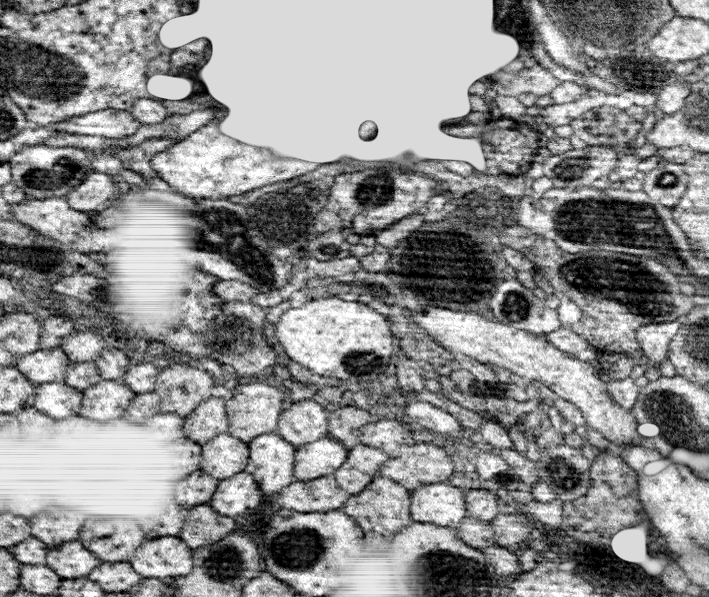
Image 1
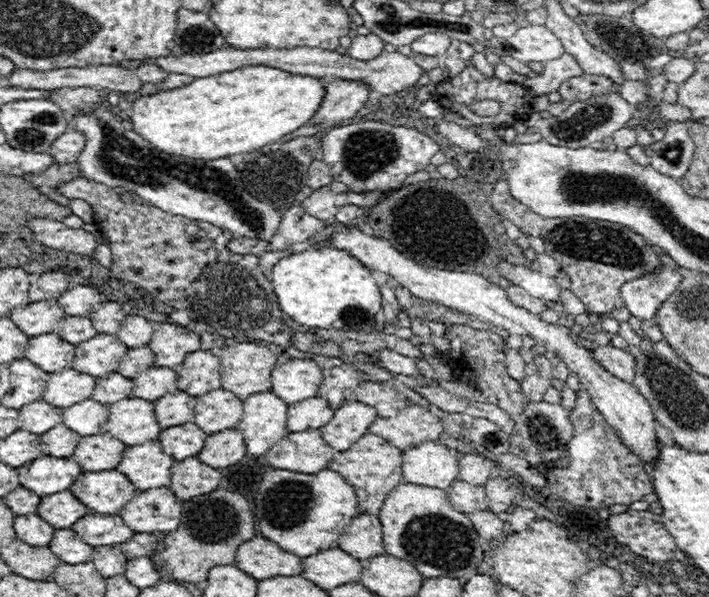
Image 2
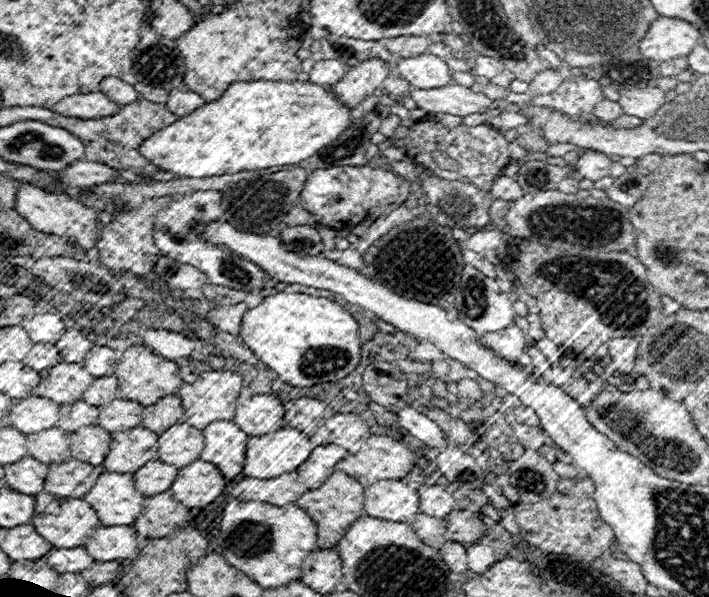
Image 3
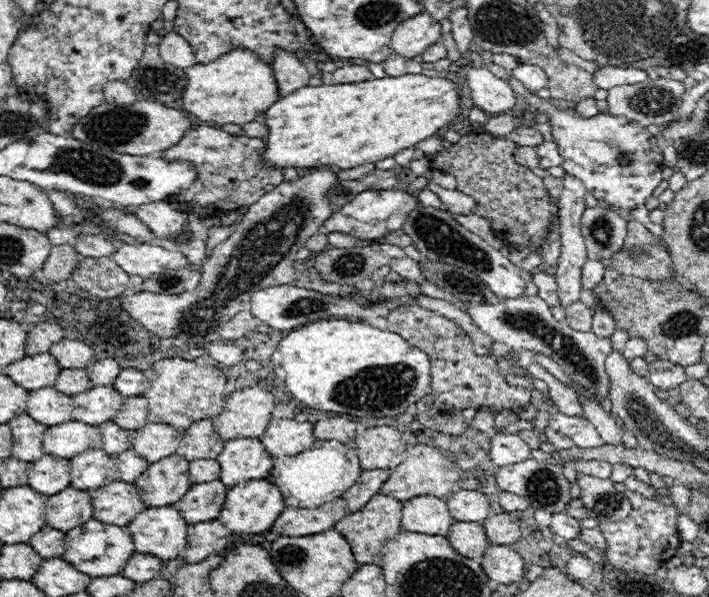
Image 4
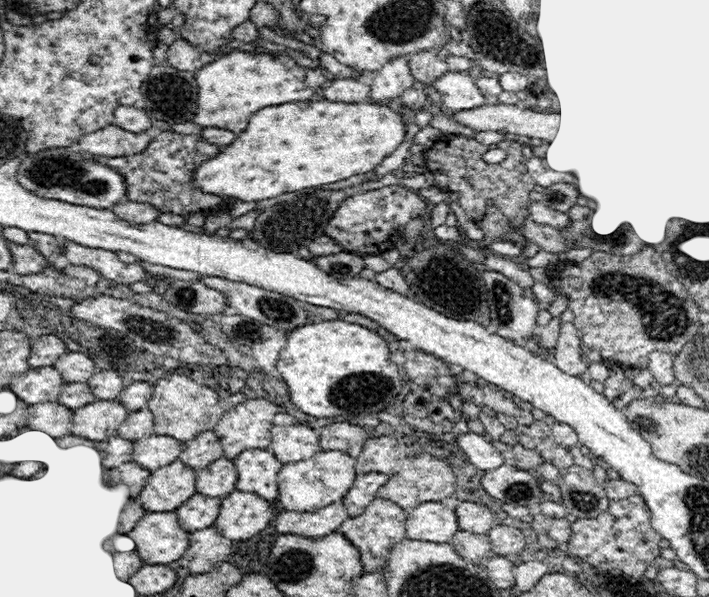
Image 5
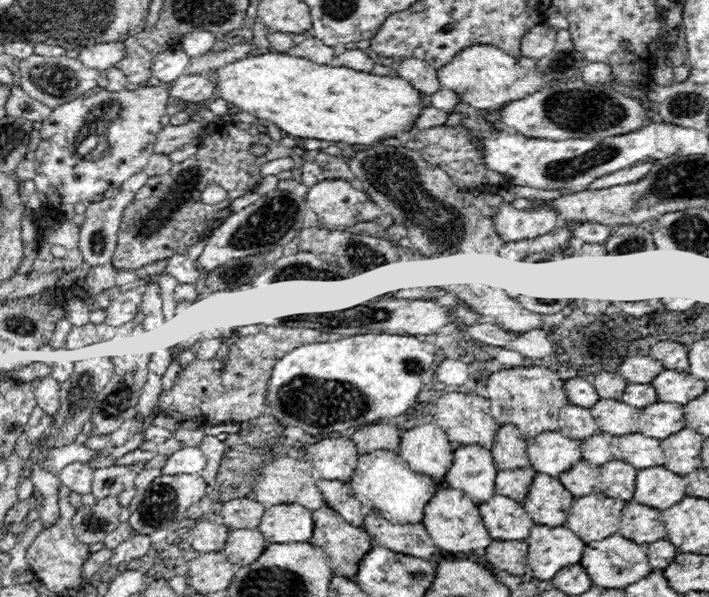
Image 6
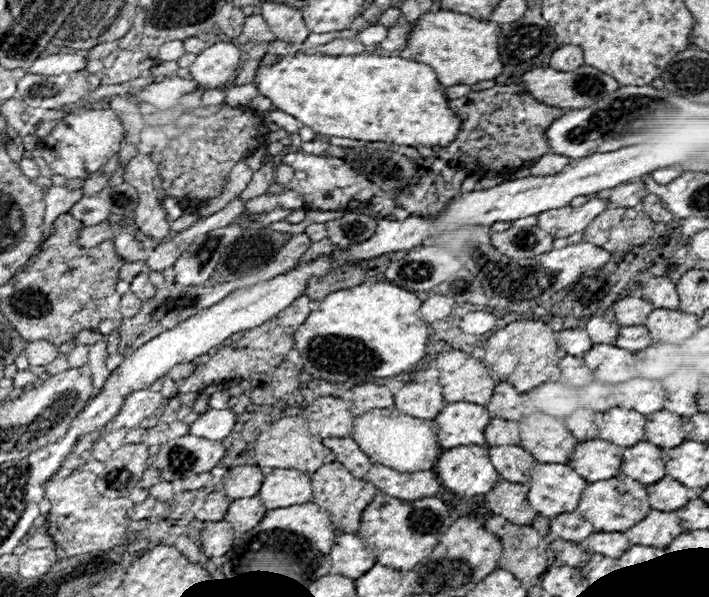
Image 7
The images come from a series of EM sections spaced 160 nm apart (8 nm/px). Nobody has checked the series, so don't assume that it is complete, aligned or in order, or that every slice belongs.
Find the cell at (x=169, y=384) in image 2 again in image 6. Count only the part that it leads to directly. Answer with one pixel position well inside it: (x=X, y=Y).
(x=551, y=453)

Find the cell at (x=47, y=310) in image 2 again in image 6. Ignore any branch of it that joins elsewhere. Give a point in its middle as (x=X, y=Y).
(x=674, y=386)

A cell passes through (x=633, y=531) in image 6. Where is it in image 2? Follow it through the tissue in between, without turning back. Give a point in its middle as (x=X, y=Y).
(x=59, y=442)

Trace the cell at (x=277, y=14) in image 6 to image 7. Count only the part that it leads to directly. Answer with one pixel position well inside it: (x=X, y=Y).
(x=287, y=23)

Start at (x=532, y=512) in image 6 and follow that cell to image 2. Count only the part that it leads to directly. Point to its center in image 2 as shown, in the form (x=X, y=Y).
(x=175, y=408)

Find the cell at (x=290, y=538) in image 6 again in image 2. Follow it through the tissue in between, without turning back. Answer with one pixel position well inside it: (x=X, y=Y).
(x=427, y=465)

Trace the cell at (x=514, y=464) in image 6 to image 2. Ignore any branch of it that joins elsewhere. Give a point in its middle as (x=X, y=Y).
(x=199, y=372)

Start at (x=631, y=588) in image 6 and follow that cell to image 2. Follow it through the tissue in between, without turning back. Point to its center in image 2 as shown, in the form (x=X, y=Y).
(x=61, y=510)

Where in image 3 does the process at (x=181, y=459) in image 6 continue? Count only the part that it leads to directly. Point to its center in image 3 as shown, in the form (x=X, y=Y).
(x=423, y=429)

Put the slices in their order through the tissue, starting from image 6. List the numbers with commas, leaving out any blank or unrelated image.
6, 4, 7, 5, 3, 1, 2

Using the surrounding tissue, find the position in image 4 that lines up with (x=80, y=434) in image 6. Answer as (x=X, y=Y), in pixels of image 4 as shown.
(x=629, y=427)

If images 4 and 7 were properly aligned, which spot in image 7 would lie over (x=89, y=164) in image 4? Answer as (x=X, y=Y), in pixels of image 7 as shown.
(x=608, y=122)

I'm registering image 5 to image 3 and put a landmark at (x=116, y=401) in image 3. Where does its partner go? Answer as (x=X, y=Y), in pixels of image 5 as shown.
(x=154, y=435)

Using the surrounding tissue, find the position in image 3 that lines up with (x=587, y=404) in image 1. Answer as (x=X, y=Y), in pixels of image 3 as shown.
(x=548, y=404)

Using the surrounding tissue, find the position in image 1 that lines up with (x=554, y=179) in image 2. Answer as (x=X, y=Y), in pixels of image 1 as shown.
(x=558, y=214)

